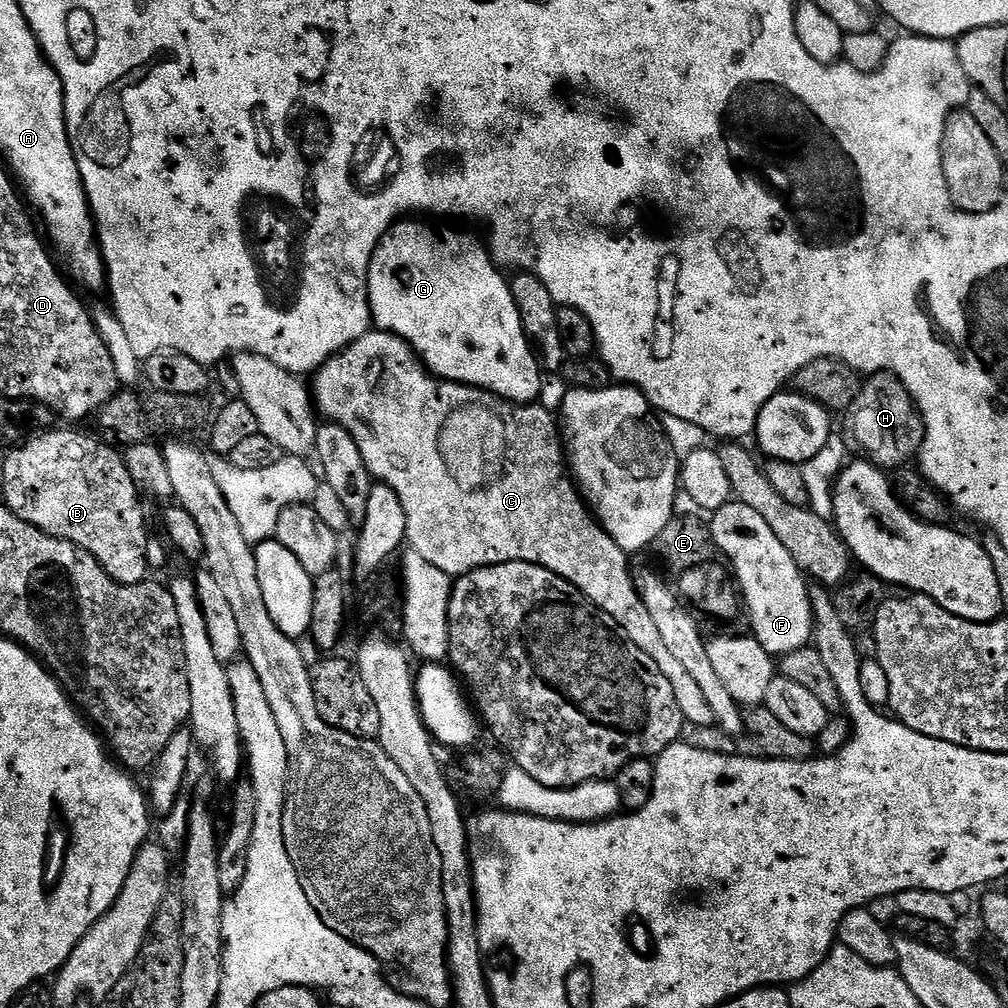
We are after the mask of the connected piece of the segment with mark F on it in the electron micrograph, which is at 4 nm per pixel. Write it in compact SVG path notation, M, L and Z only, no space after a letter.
M729 502L717 510L710 523L710 529L712 543L718 547L723 559L727 561L734 573L747 619L748 616L752 619L750 632L755 640L774 658L805 647L813 639L810 586L804 573L794 562L794 558L790 558L790 550L786 550L786 546L782 546L782 542L778 542L774 530L770 530L770 526L766 526L766 521L755 510L750 510L750 506L739 502Z

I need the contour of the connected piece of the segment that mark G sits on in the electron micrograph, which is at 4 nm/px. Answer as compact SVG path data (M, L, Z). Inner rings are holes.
M401 218L388 229L378 242L378 246L372 255L372 261L368 267L368 278L366 281L366 308L370 313L377 329L381 332L389 332L398 338L405 340L420 358L420 363L440 380L449 380L455 384L469 384L475 388L484 388L487 392L493 392L504 400L511 400L513 404L530 404L537 399L539 394L539 380L542 369L536 363L536 356L528 345L526 334L522 330L522 322L518 314L518 306L514 306L512 297L512 285L506 279L505 273L501 271L492 253L488 251L483 243L480 244L468 232L455 232L452 228L431 228L428 224L419 224L416 218Z

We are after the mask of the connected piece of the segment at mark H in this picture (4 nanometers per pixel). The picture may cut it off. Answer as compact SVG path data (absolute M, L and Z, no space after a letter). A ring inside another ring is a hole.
M872 374L861 383L860 393L843 413L842 435L851 451L881 470L903 468L917 455L924 441L924 419L900 380L887 374Z

